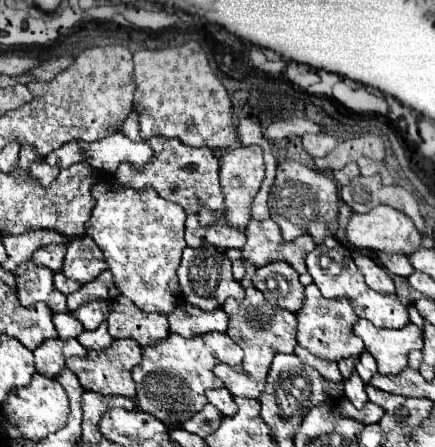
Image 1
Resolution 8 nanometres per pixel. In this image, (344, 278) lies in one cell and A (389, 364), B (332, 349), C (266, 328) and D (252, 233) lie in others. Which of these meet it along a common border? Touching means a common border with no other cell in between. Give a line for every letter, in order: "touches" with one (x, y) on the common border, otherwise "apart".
A: touches (383, 326)
B: touches (336, 299)
C: apart
D: touches (305, 258)

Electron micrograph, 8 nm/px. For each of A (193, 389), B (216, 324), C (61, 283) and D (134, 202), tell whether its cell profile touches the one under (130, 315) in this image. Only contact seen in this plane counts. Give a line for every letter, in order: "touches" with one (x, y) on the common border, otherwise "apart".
A: touches (157, 342)
B: touches (168, 323)
C: apart
D: touches (141, 308)

